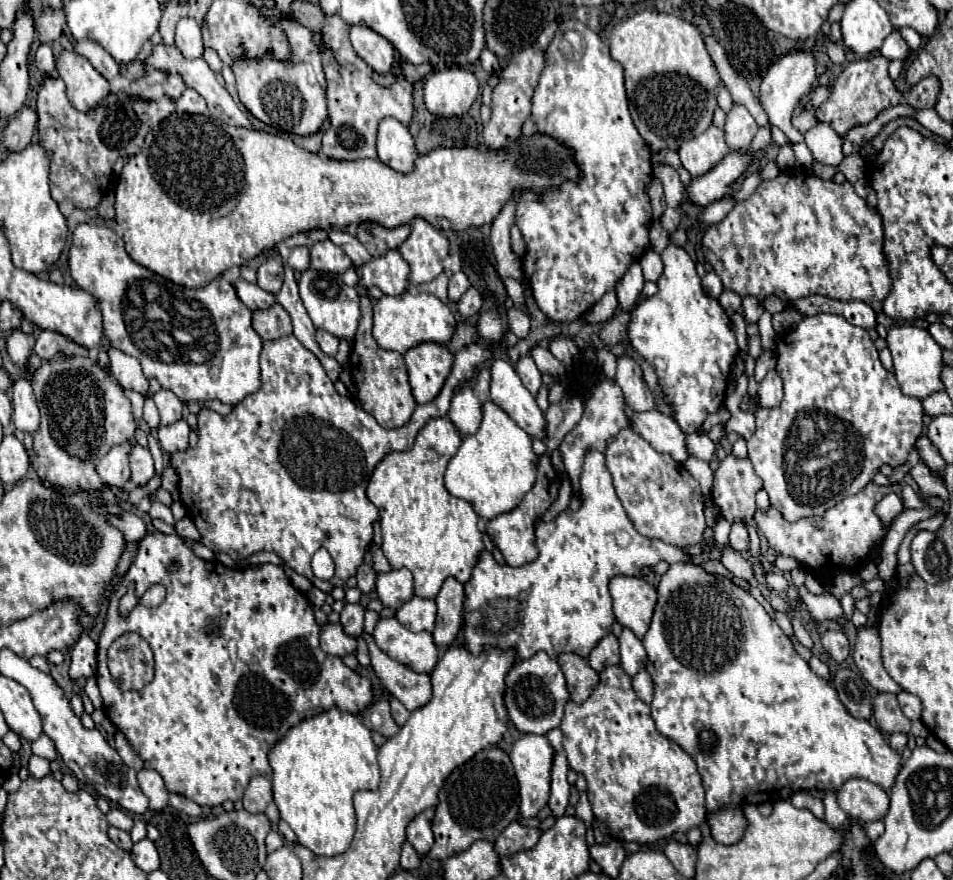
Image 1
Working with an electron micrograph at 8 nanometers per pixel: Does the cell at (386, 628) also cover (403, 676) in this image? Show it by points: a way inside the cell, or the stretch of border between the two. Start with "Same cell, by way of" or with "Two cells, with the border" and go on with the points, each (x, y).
Two cells, with the border (372, 634), (375, 643), (387, 655), (396, 659), (399, 663), (404, 663), (415, 673), (430, 674)

